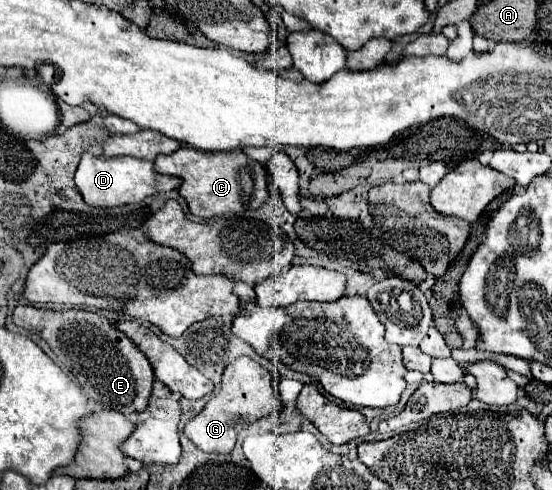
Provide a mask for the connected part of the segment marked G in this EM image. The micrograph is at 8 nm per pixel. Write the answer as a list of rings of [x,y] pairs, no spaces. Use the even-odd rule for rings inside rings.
[[[238,357],[224,369],[220,391],[206,403],[206,407],[194,419],[186,423],[184,433],[198,449],[206,453],[230,453],[236,445],[236,433],[242,425],[258,421],[278,409],[280,397],[272,373],[266,367],[260,367],[250,357]]]

